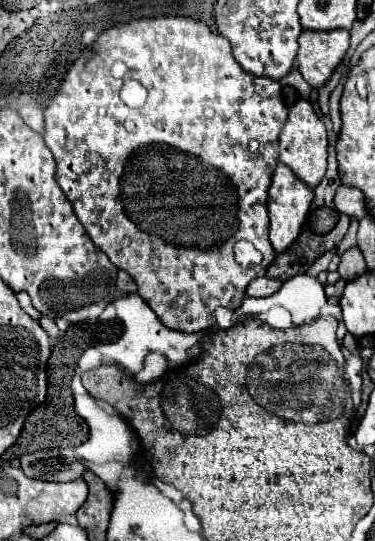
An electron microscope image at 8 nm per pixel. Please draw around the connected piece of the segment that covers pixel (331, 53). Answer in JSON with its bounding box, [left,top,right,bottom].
[297,31,349,87]

